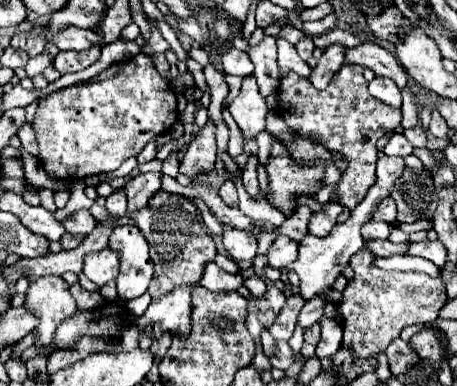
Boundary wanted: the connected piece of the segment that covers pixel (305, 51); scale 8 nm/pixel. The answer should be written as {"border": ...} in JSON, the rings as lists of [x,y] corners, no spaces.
{"border":[[[305,37],[305,39],[301,39],[299,43],[295,43],[295,49],[297,49],[297,53],[299,53],[299,57],[301,57],[303,61],[309,61],[309,59],[313,57],[315,45],[313,45],[313,41],[311,41],[309,37]]]}

